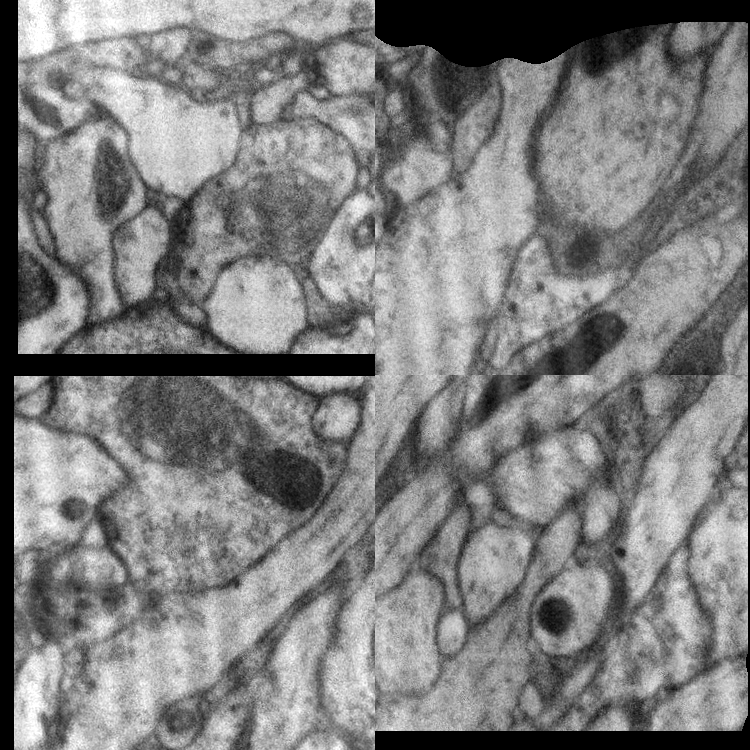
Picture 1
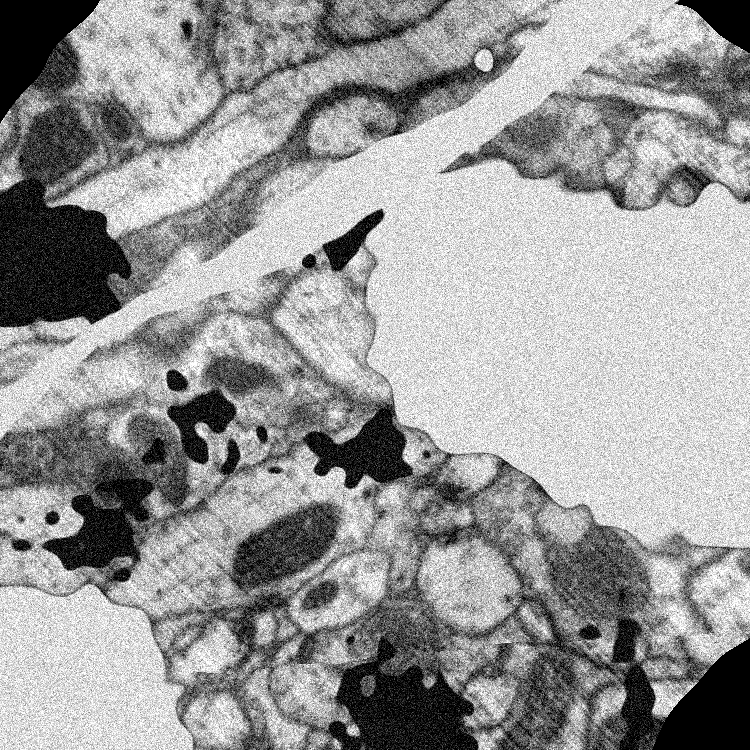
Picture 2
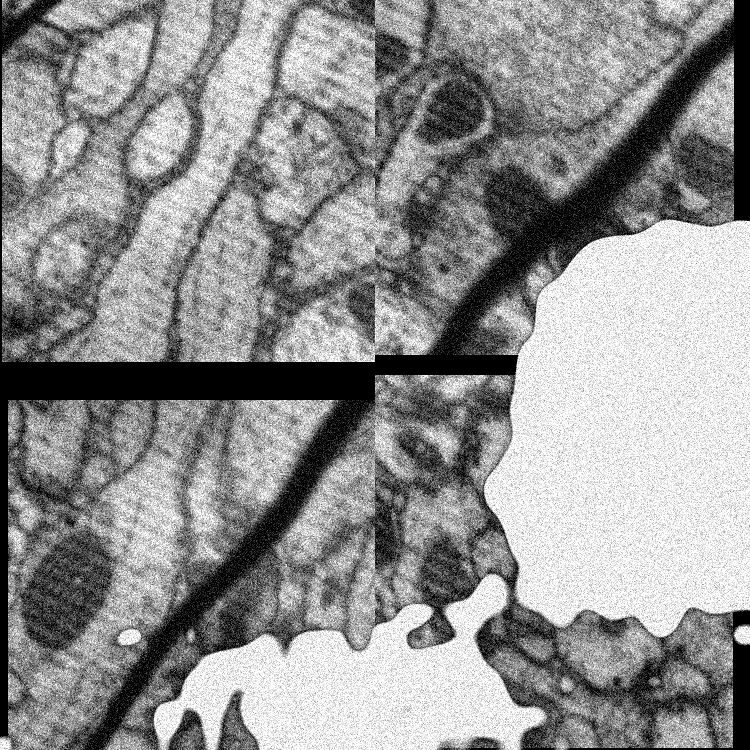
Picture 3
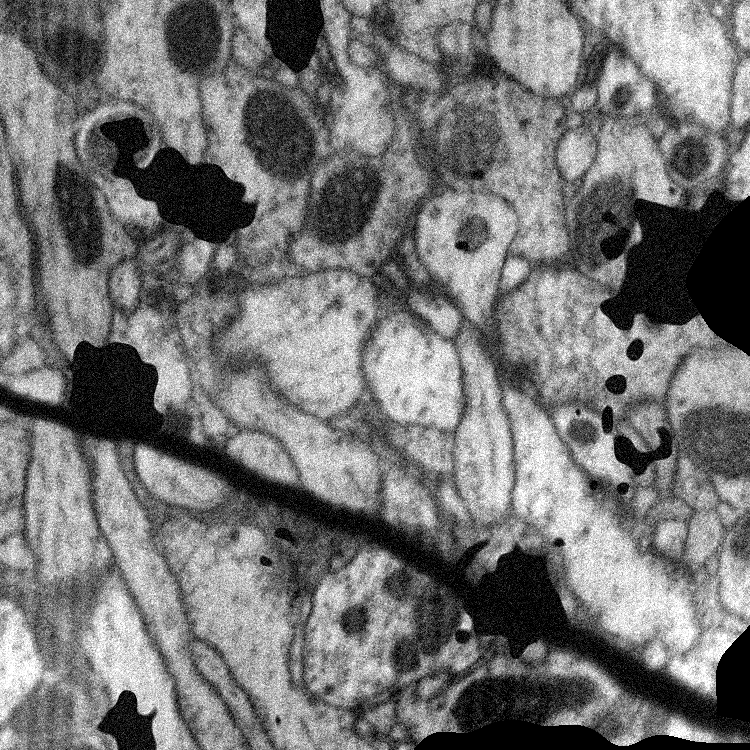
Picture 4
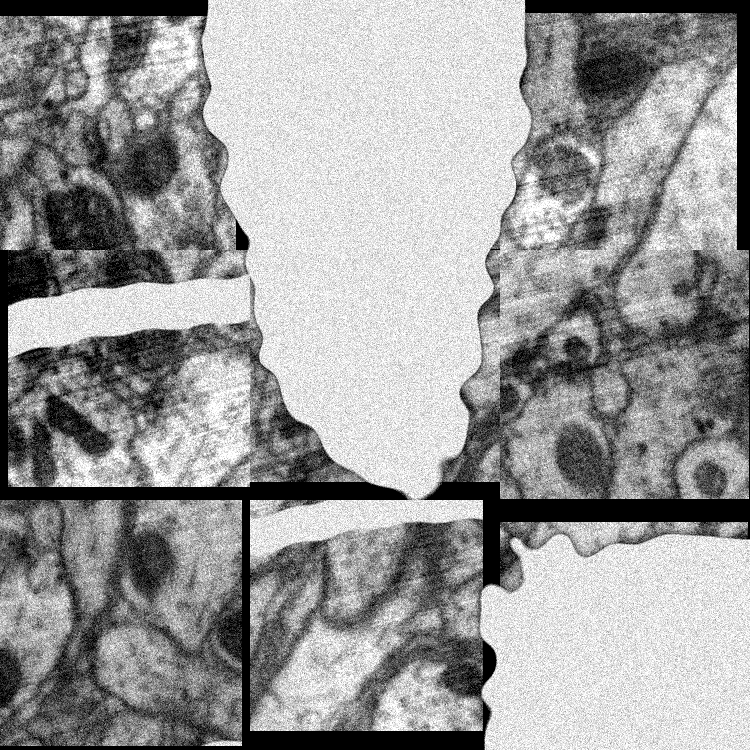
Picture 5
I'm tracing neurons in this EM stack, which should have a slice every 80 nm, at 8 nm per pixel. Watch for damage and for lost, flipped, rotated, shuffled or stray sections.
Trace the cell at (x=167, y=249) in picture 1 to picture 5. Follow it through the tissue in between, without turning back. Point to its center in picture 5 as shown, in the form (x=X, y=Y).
(x=609, y=388)

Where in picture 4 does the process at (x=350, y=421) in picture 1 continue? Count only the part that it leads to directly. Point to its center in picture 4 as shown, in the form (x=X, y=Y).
(x=416, y=377)

